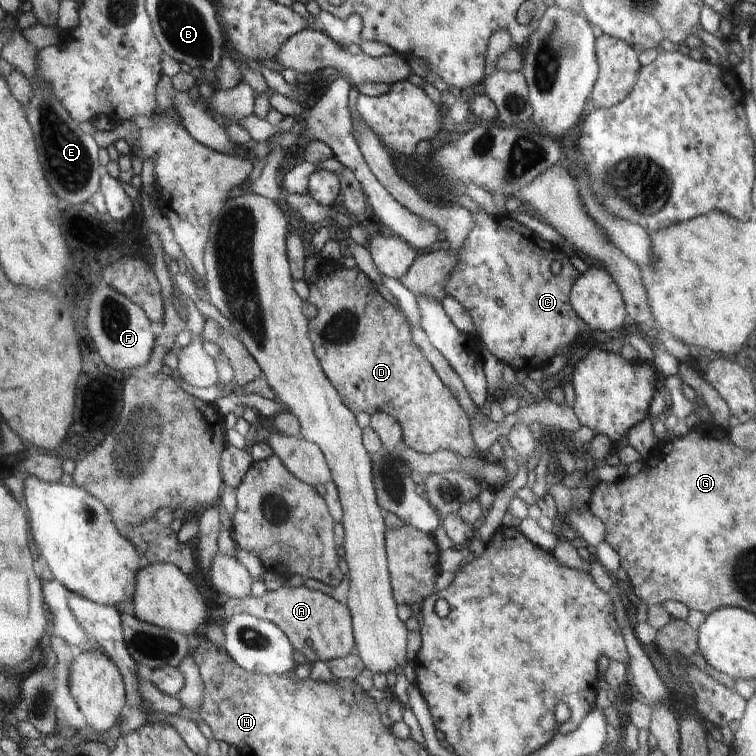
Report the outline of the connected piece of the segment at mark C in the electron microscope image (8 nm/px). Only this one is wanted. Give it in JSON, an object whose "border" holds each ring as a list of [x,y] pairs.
{"border":[[[486,212],[472,213],[474,219],[474,227],[472,227],[471,232],[466,237],[463,245],[458,249],[459,254],[459,265],[455,267],[455,270],[451,273],[449,281],[445,284],[446,290],[449,296],[454,297],[462,306],[468,311],[468,314],[473,320],[473,325],[475,326],[475,339],[484,344],[488,351],[490,351],[494,356],[498,357],[504,364],[511,366],[515,372],[518,370],[518,360],[522,360],[524,364],[532,364],[534,362],[546,362],[550,360],[554,354],[560,354],[568,348],[568,344],[578,336],[578,330],[580,330],[580,336],[588,340],[588,336],[591,334],[591,328],[582,320],[577,311],[570,306],[571,296],[570,288],[573,288],[572,284],[576,284],[577,278],[580,276],[576,268],[574,268],[570,258],[564,254],[564,252],[552,244],[550,241],[545,241],[534,232],[526,227],[526,224],[519,223],[511,216],[488,216]]]}

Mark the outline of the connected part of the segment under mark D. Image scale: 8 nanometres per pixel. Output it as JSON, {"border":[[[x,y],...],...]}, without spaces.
{"border":[[[347,260],[339,263],[332,261],[324,261],[320,266],[318,284],[310,286],[310,298],[309,302],[318,307],[318,314],[314,320],[309,322],[309,337],[313,339],[313,349],[316,351],[318,358],[322,362],[322,370],[326,370],[326,375],[329,377],[329,381],[336,387],[338,394],[345,401],[345,405],[349,407],[354,414],[358,412],[367,412],[372,416],[378,411],[384,411],[389,415],[392,415],[400,424],[404,434],[405,446],[412,450],[421,453],[437,453],[439,450],[447,450],[453,452],[455,455],[461,457],[478,457],[480,453],[474,439],[472,439],[472,428],[470,427],[469,416],[465,413],[465,409],[458,402],[456,395],[441,381],[441,377],[437,374],[437,371],[433,369],[433,366],[428,362],[427,358],[422,352],[421,348],[417,345],[413,338],[412,328],[405,317],[405,314],[398,308],[388,302],[374,286],[373,282],[356,266],[349,263]]]}

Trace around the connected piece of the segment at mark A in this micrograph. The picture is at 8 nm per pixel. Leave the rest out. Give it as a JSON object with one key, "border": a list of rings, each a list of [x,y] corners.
{"border":[[[287,583],[277,591],[268,591],[261,598],[250,596],[228,599],[223,606],[228,618],[246,613],[271,623],[276,623],[288,635],[295,650],[304,654],[312,664],[345,657],[354,648],[352,621],[346,606],[336,602],[331,595],[314,592],[306,585],[289,587]]]}

